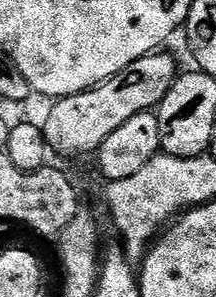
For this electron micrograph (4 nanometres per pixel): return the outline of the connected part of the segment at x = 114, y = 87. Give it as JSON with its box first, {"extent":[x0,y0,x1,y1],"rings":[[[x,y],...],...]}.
{"extent":[42,52,178,157],"rings":[[[164,52],[150,53],[130,63],[130,67],[118,71],[118,75],[95,85],[93,89],[59,98],[53,104],[56,106],[49,111],[48,118],[42,121],[49,150],[53,154],[65,153],[68,157],[76,157],[79,153],[95,154],[110,134],[132,116],[159,110],[162,99],[166,99],[166,91],[170,91],[178,76],[175,59]]]}

